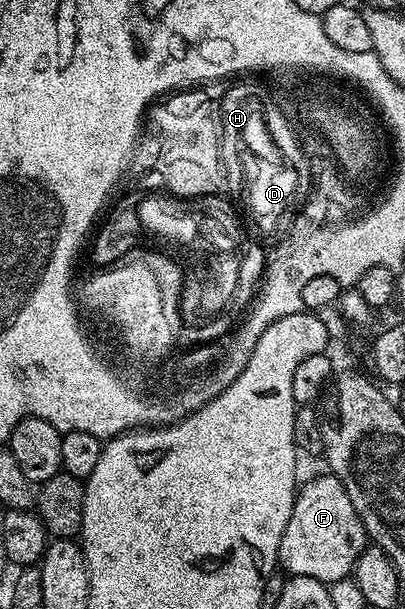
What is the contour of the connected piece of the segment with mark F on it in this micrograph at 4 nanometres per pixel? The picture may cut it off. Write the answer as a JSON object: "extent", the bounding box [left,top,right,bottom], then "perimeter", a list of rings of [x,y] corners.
{"extent":[278,475,365,583],"perimeter":[[[325,475],[299,486],[290,523],[286,523],[286,531],[282,531],[278,561],[281,566],[284,564],[289,569],[287,572],[293,577],[309,577],[325,583],[335,583],[345,580],[355,570],[357,555],[363,551],[365,544],[364,524],[358,511],[354,511],[354,503],[350,503],[350,495],[346,495],[346,487],[342,487],[337,477]]]}

